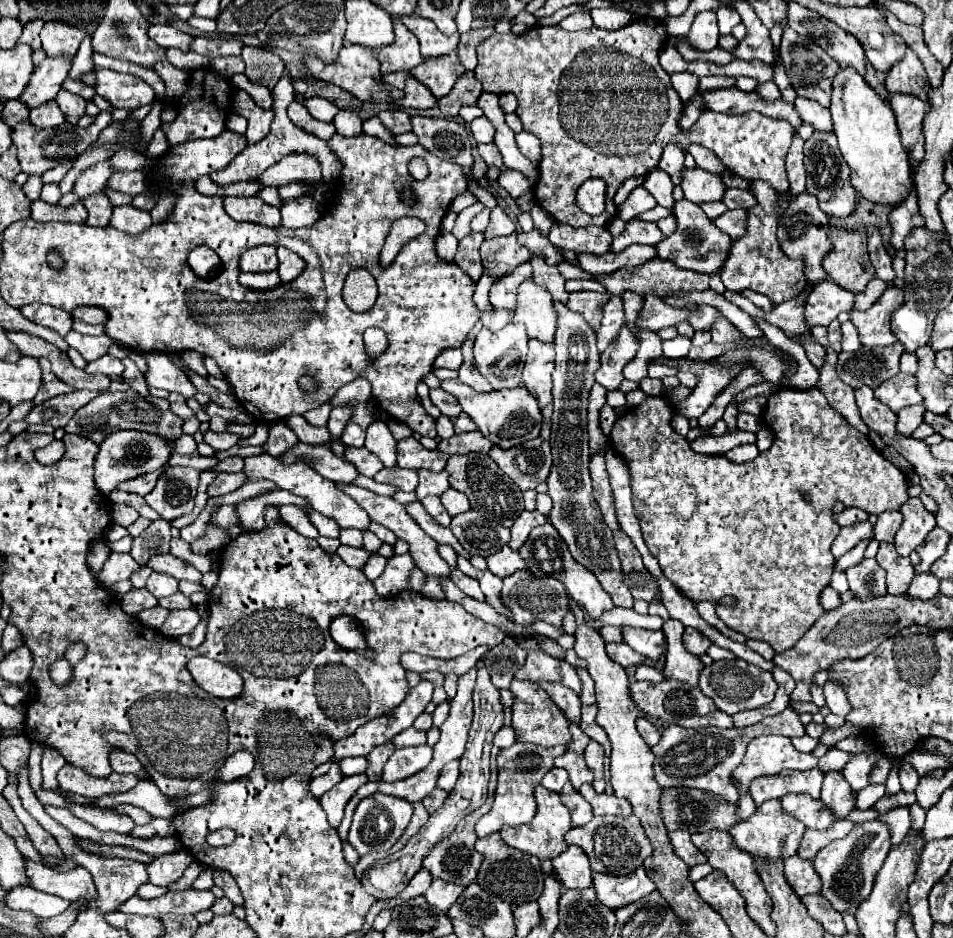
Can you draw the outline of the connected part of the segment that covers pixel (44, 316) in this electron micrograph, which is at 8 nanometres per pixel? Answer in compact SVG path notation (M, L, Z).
M33 303L33 305L23 305L19 311L23 313L23 317L27 317L43 327L55 329L63 337L71 331L71 325L73 325L71 313L65 313L63 309L53 309L51 305Z

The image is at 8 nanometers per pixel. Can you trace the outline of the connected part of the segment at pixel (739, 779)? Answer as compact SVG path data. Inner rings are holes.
M763 735L751 741L743 763L733 771L731 779L741 793L749 793L749 785L757 777L771 777L783 769L807 771L817 767L817 757L799 753L789 737Z

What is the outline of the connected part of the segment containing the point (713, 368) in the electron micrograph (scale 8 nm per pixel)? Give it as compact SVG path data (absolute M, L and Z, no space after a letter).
M663 356L652 362L675 365L682 372L689 371L699 375L699 385L693 389L691 395L677 405L677 411L687 419L701 417L716 396L731 383L729 367L723 363L697 363L697 361L688 360L687 357L673 363L669 359L663 359Z

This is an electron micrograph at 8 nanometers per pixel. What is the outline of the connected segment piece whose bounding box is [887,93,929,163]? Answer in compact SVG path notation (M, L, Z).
M891 93L887 103L891 105L891 109L897 115L897 125L901 131L901 141L903 147L907 149L909 157L913 161L921 161L923 159L923 117L929 111L929 103L917 99L917 97L909 97L905 93Z

